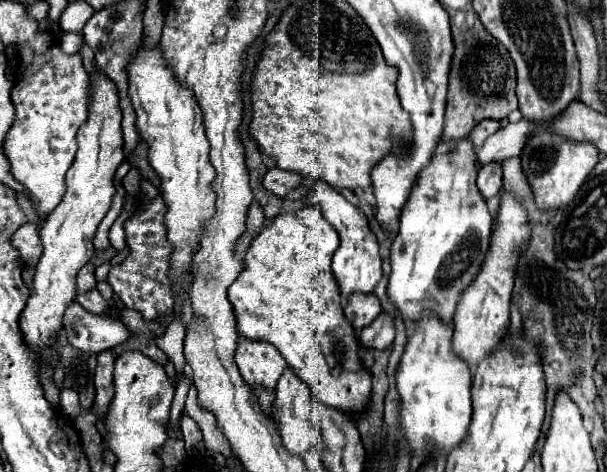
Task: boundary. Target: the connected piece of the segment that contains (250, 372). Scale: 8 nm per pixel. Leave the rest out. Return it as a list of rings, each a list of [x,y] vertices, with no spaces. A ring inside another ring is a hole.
[[[240,339],[236,349],[236,365],[248,385],[274,389],[282,371],[288,367],[280,351],[266,341]]]

